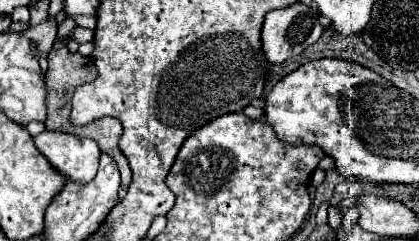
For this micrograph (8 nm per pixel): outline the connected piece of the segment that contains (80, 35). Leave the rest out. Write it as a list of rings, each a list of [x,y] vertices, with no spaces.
[[[75,27],[73,31],[71,31],[71,35],[69,37],[65,37],[65,39],[61,39],[61,43],[65,45],[65,43],[69,43],[69,41],[77,41],[79,45],[83,45],[83,43],[87,43],[87,41],[93,41],[93,31],[91,29],[83,29],[83,27]]]

